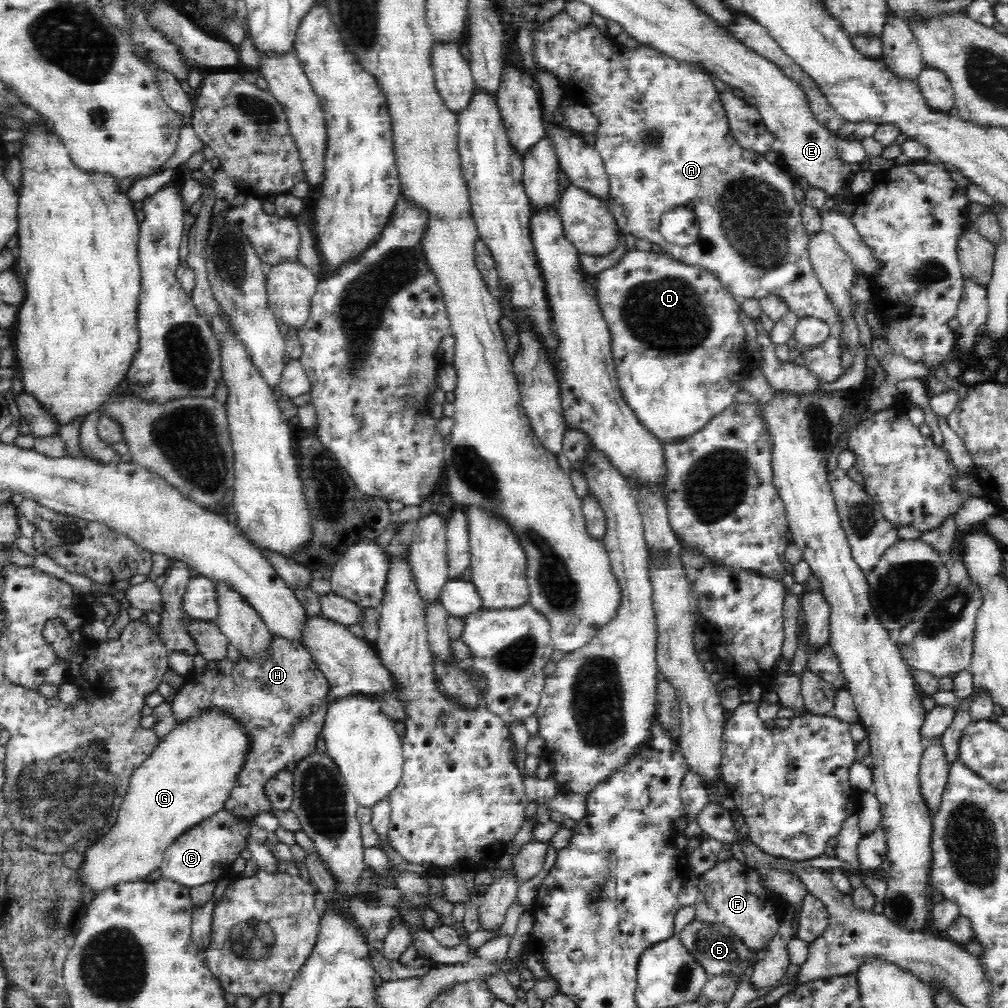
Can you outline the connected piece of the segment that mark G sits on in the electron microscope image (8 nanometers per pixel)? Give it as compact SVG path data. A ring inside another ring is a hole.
M209 707L178 721L132 773L112 830L84 852L86 862L80 868L84 883L88 883L96 894L104 887L116 883L145 879L160 868L164 851L178 837L224 809L224 802L230 798L250 752L252 743L246 727L226 709Z

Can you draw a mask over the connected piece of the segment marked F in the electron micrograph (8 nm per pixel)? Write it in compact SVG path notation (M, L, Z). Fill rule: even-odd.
M732 856L699 874L698 890L693 920L729 928L750 952L762 950L772 943L780 926L780 912L789 908L787 902L764 886L758 869L748 868Z

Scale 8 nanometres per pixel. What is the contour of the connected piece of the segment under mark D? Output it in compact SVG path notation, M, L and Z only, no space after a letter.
M632 249L620 260L618 265L599 274L596 293L598 293L597 303L611 334L611 351L620 391L623 392L624 400L636 413L642 425L653 435L656 435L661 443L678 444L678 442L684 442L686 438L700 432L712 418L726 410L728 405L734 402L734 395L740 391L739 384L745 380L751 368L750 363L742 357L742 355L746 354L745 350L747 349L744 341L746 331L740 323L740 303L711 270L700 265L688 265L679 259L673 258L666 252L656 254L656 252L652 251L644 252Z

